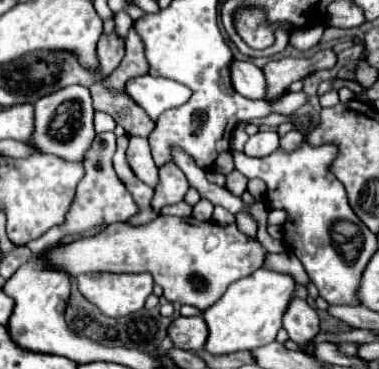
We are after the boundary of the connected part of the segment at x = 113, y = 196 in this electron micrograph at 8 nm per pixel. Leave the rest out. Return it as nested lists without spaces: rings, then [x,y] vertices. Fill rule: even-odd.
[[[114,132],[96,134],[96,138],[92,140],[90,148],[84,154],[84,170],[86,170],[86,174],[84,174],[84,178],[78,184],[74,202],[72,202],[64,222],[54,226],[54,228],[50,228],[44,236],[24,244],[24,246],[28,246],[32,250],[32,254],[40,254],[42,250],[58,244],[64,236],[78,236],[78,234],[84,234],[84,232],[88,232],[92,228],[104,226],[104,224],[126,222],[132,214],[136,214],[138,208],[136,208],[132,196],[128,194],[126,186],[120,182],[120,178],[116,176],[116,172],[112,168],[114,152],[116,152],[116,136],[114,136]]]

